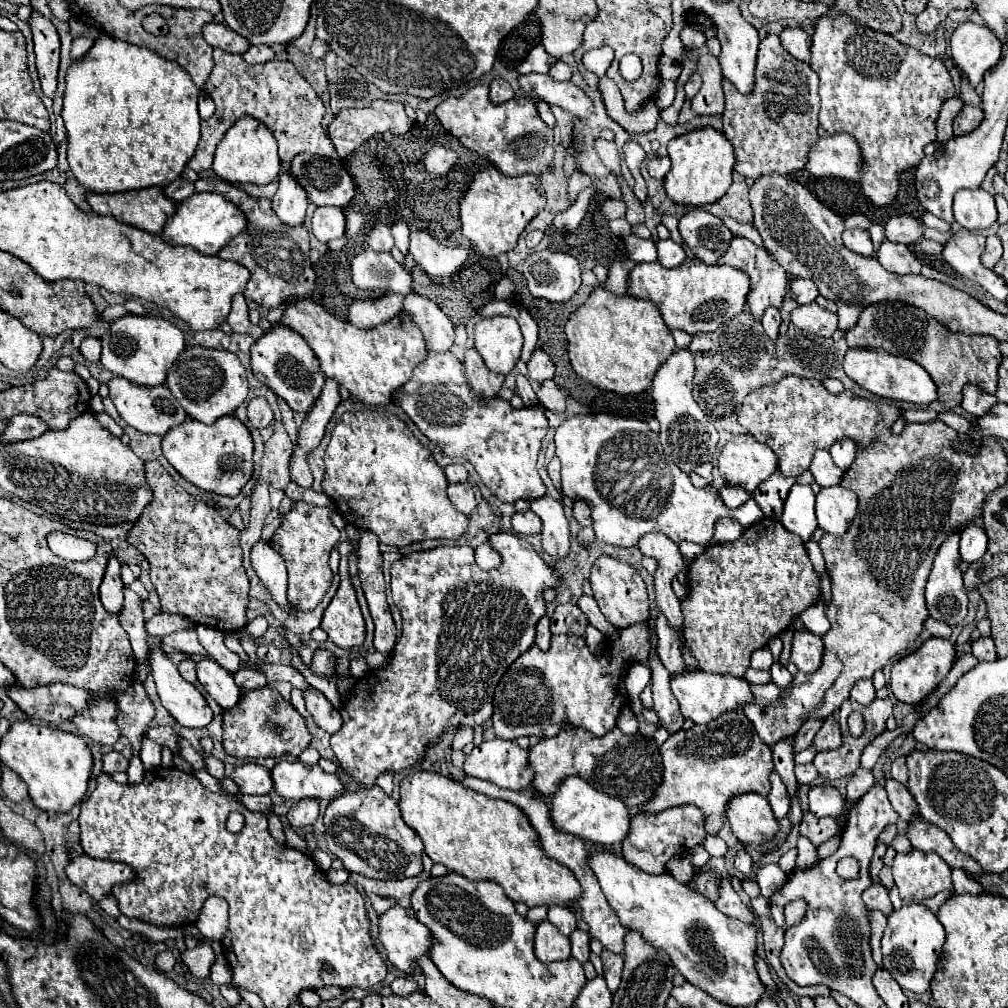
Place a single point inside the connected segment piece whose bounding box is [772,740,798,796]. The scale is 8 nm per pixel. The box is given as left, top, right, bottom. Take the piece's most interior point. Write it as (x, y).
(783, 758)

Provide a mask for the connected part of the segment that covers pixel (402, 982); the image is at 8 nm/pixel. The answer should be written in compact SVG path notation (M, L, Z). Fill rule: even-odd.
M410 976L396 978L396 980L390 984L390 988L392 988L392 992L394 992L396 996L408 996L408 994L412 994L412 992L418 992L418 984L416 984L416 980L410 978Z

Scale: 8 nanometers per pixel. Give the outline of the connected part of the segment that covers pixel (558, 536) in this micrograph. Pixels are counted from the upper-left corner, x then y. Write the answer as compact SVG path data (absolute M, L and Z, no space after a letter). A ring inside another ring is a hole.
M550 496L530 500L530 510L542 520L542 546L552 556L566 556L570 548L570 530L562 504Z

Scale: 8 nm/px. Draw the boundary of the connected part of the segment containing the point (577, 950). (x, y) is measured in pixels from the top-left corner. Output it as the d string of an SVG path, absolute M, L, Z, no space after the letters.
M576 928L570 934L570 940L572 940L572 956L584 964L588 960L588 956L590 956L590 934Z

